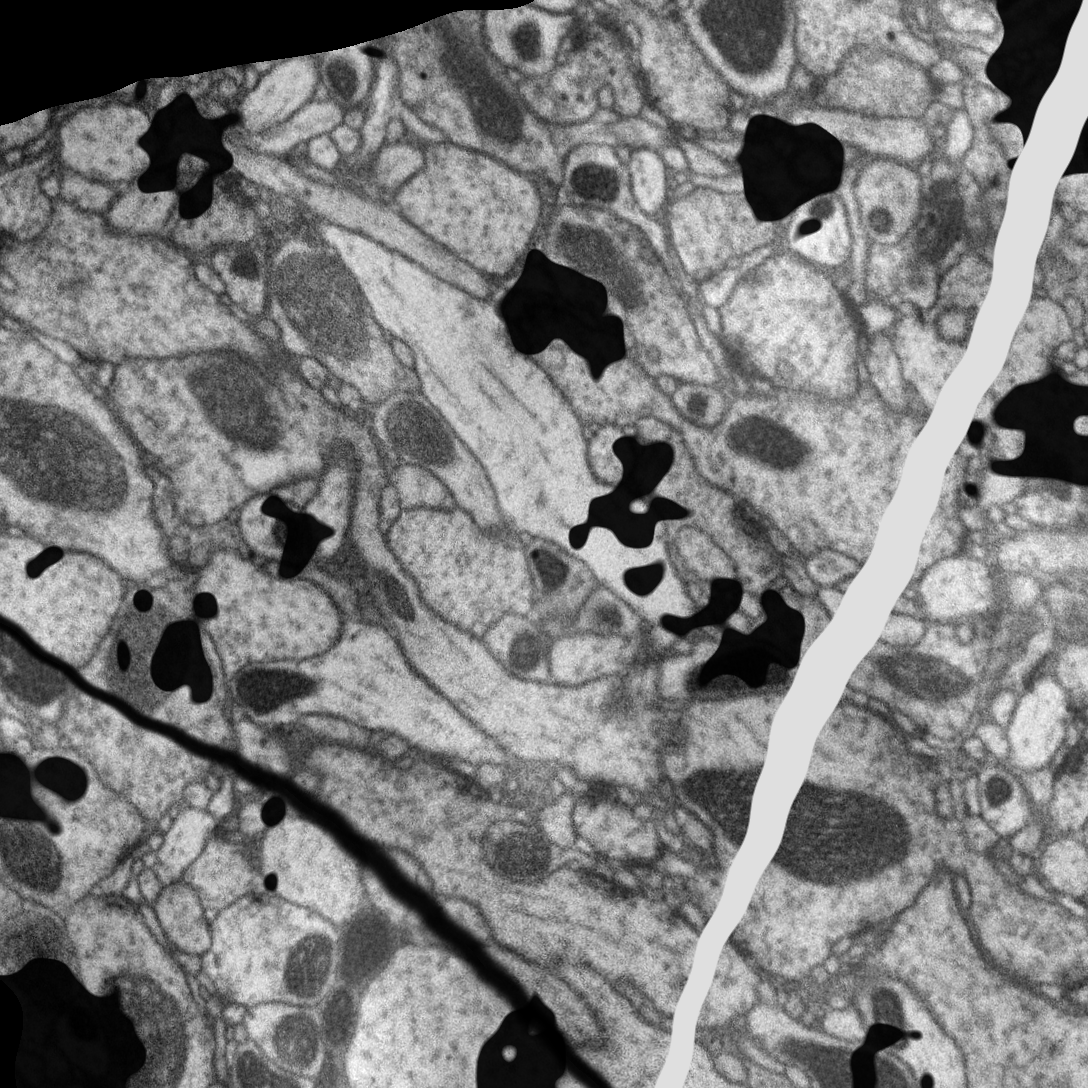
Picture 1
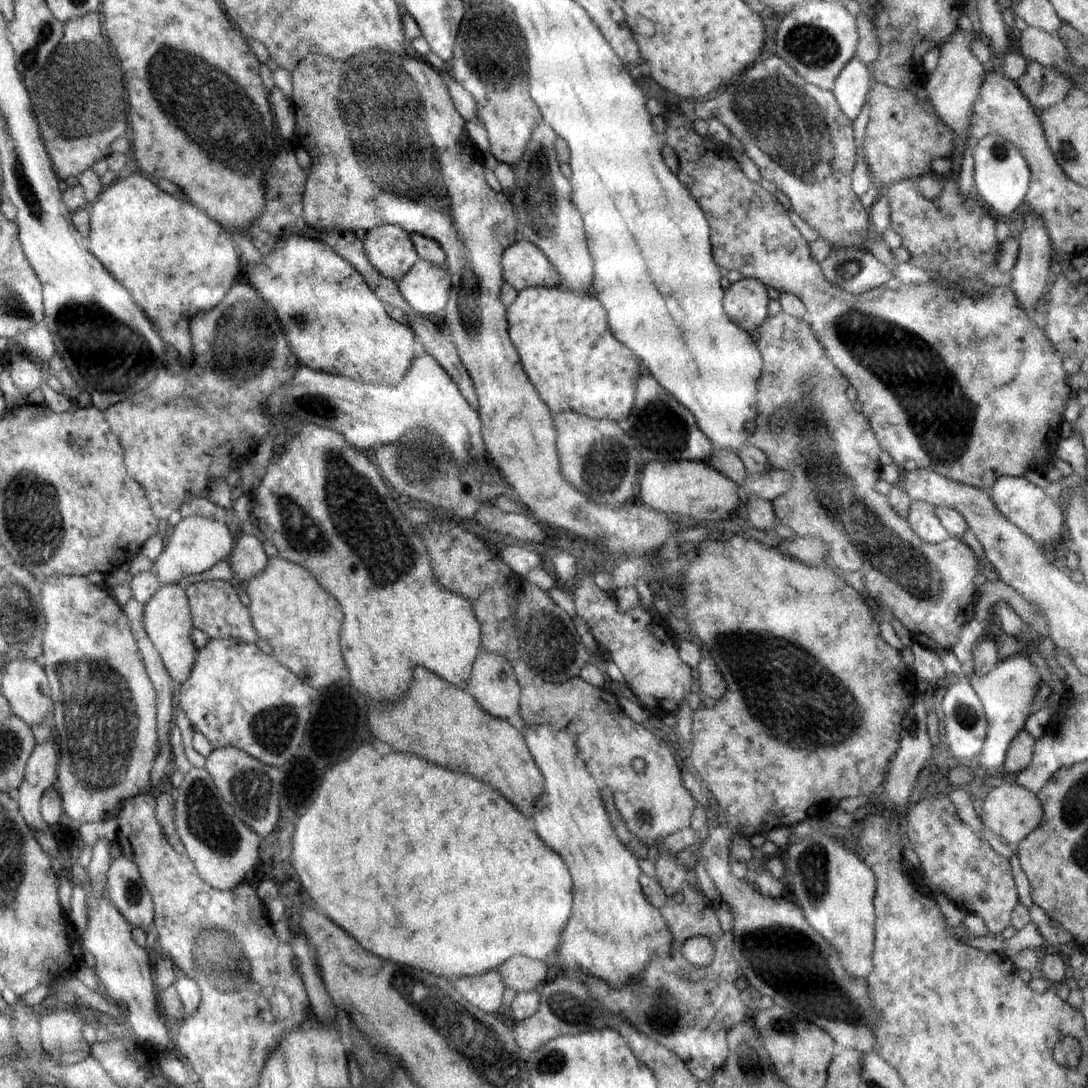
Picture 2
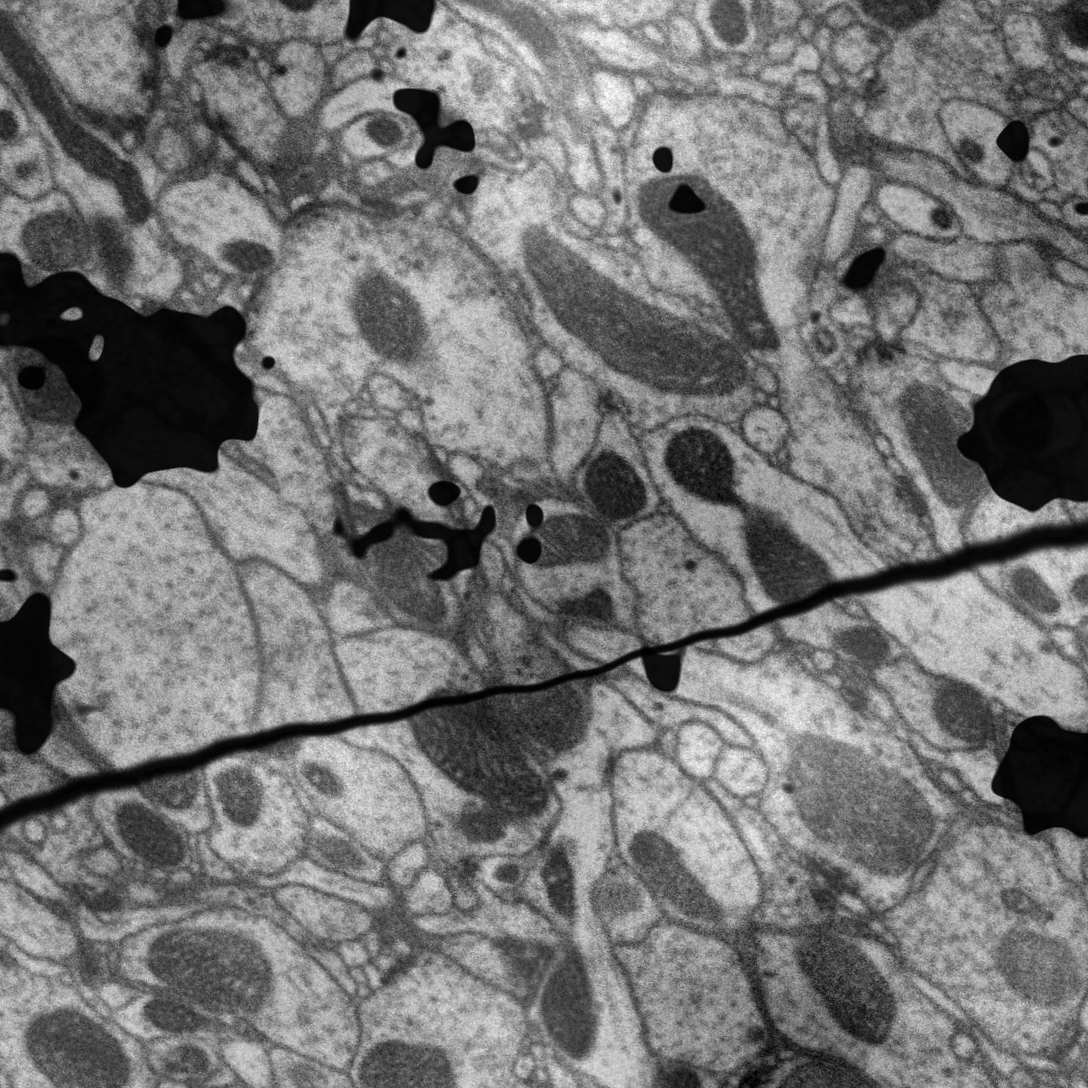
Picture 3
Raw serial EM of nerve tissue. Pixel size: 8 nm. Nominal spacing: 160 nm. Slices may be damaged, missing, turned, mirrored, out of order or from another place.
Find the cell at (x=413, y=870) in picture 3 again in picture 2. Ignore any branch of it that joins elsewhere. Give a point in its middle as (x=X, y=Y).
(x=249, y=561)

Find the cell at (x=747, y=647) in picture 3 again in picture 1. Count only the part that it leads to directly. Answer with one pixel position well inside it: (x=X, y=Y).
(x=416, y=487)

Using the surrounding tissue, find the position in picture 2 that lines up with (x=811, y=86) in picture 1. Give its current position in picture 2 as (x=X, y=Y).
(x=1044, y=24)

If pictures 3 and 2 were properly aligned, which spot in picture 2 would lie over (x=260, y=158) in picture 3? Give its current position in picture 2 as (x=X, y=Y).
(x=911, y=837)

